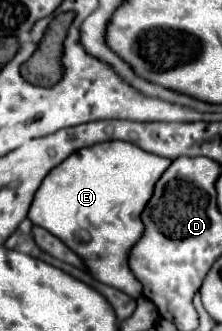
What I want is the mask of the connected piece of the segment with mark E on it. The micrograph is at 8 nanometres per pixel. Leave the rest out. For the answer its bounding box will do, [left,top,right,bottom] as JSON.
[29,142,171,298]

